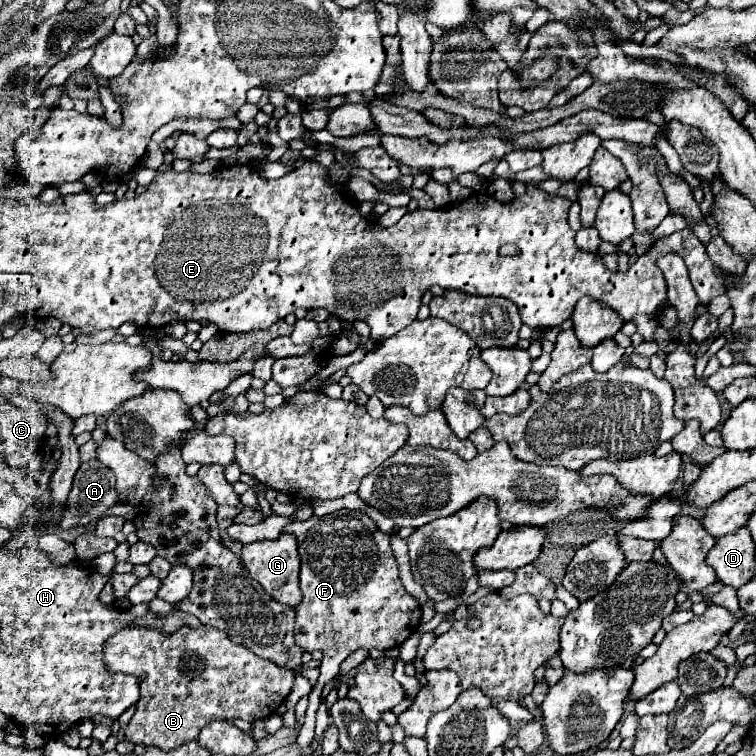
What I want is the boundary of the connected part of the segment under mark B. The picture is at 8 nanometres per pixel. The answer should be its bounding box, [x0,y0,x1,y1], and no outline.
[104,627,294,749]

